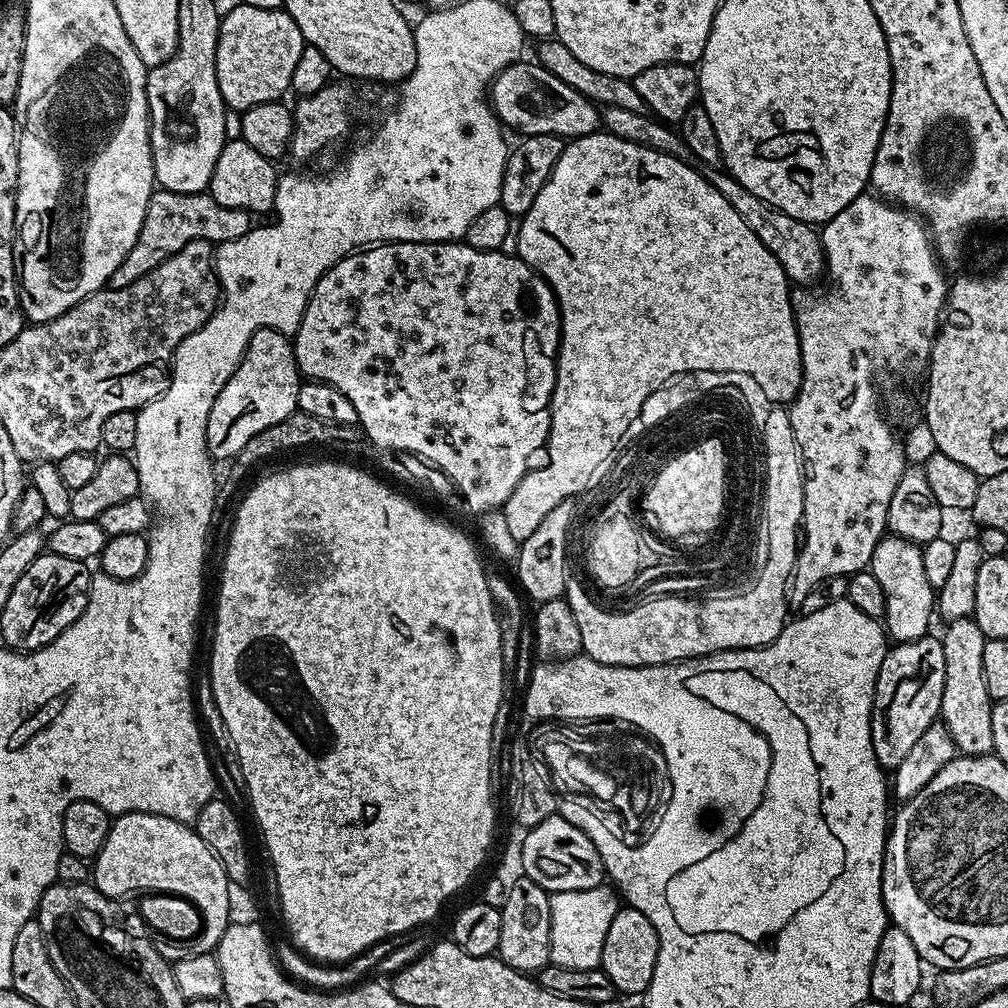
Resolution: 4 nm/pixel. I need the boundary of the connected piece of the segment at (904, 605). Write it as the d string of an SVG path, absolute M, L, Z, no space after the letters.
M891 534L881 536L870 561L870 571L886 593L886 632L893 641L905 644L929 635L934 616L934 590L926 582L926 566L922 566L921 545L911 544Z

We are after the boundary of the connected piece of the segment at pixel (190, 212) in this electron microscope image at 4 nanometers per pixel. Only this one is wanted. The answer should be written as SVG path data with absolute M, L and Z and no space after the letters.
M157 191L149 202L145 222L141 228L139 244L130 257L133 273L143 274L149 268L157 268L182 246L195 240L207 240L213 246L219 246L237 240L252 231L253 217L246 210L222 206L207 191L202 192L165 192Z

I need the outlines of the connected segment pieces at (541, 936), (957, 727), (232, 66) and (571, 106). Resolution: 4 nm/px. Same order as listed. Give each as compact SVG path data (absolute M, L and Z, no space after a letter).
M527 878L519 879L508 884L506 902L499 908L502 918L502 938L498 956L519 972L536 974L552 959L550 954L550 893L542 886L538 886L538 882Z
M954 620L947 625L942 643L946 654L946 682L942 690L939 719L950 730L957 749L965 756L982 756L992 752L994 730L990 730L990 714L994 701L986 690L986 673L982 671L985 637L975 620Z
M241 2L230 14L222 17L216 47L216 77L225 105L229 109L243 110L271 100L279 101L283 97L280 95L292 87L294 66L298 66L298 58L302 58L305 46L302 30L298 30L294 18L290 18L288 12L281 9L259 9Z
M517 62L497 74L490 85L490 107L501 125L517 128L524 136L579 138L601 127L597 105L539 63Z

